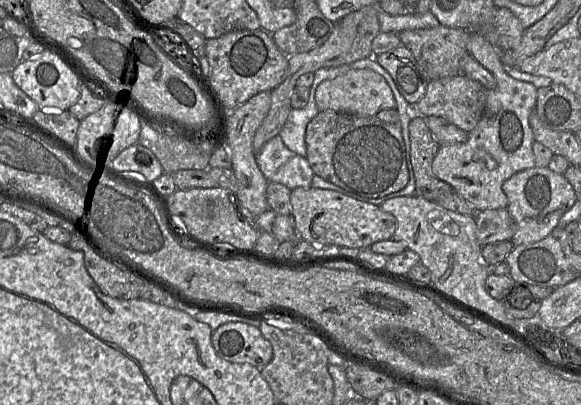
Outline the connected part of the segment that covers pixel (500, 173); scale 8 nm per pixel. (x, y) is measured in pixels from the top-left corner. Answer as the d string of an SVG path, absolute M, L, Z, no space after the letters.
M469 33L467 52L494 75L496 86L488 90L483 117L468 133L468 140L464 143L440 144L431 169L438 179L448 183L477 211L507 208L508 199L502 189L504 182L517 172L535 166L532 150L535 140L529 118L536 105L537 88L531 83L512 78L501 61L500 51L481 34Z

